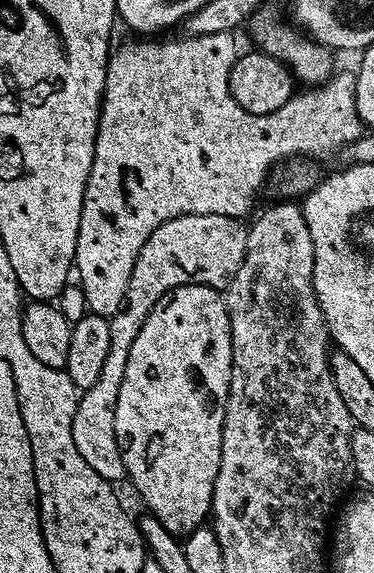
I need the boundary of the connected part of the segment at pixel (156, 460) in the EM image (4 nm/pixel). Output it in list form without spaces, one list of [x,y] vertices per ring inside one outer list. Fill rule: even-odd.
[[[182,284],[166,292],[145,318],[129,349],[117,396],[116,440],[126,475],[147,503],[146,511],[177,537],[200,527],[206,521],[203,519],[211,516],[213,486],[221,466],[221,438],[232,358],[231,323],[224,293],[204,284]]]

